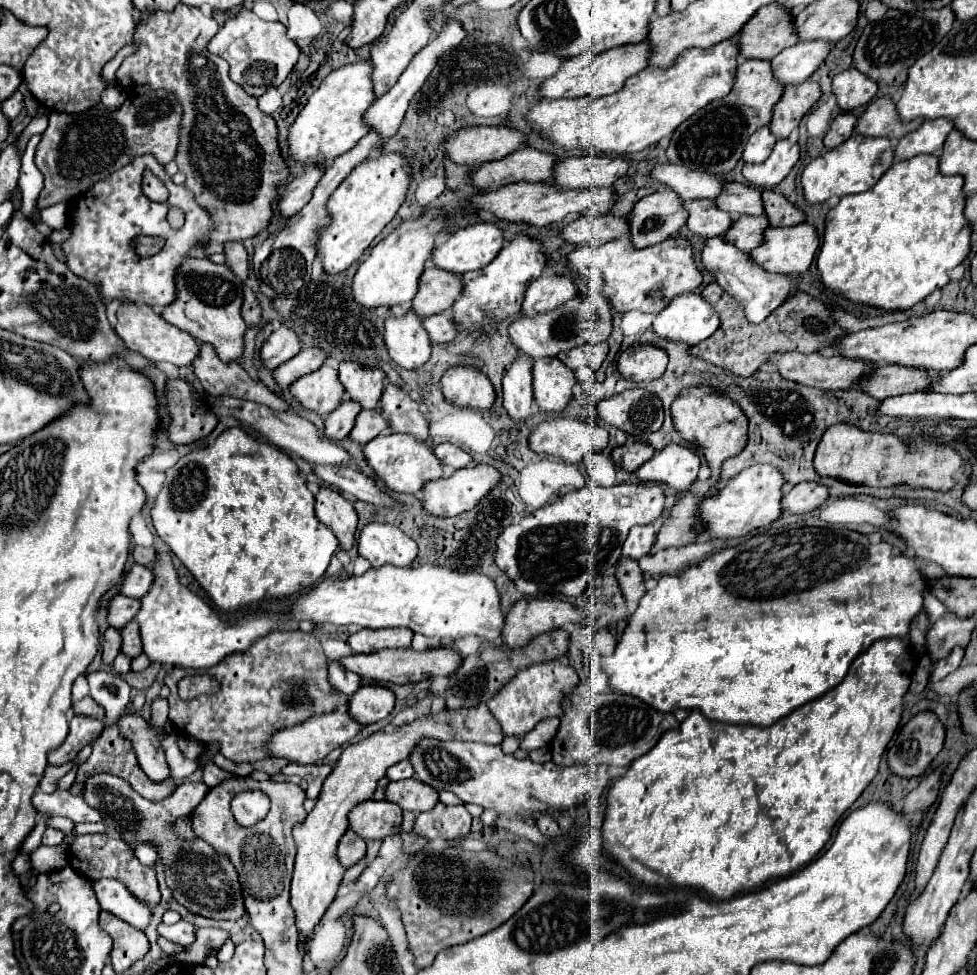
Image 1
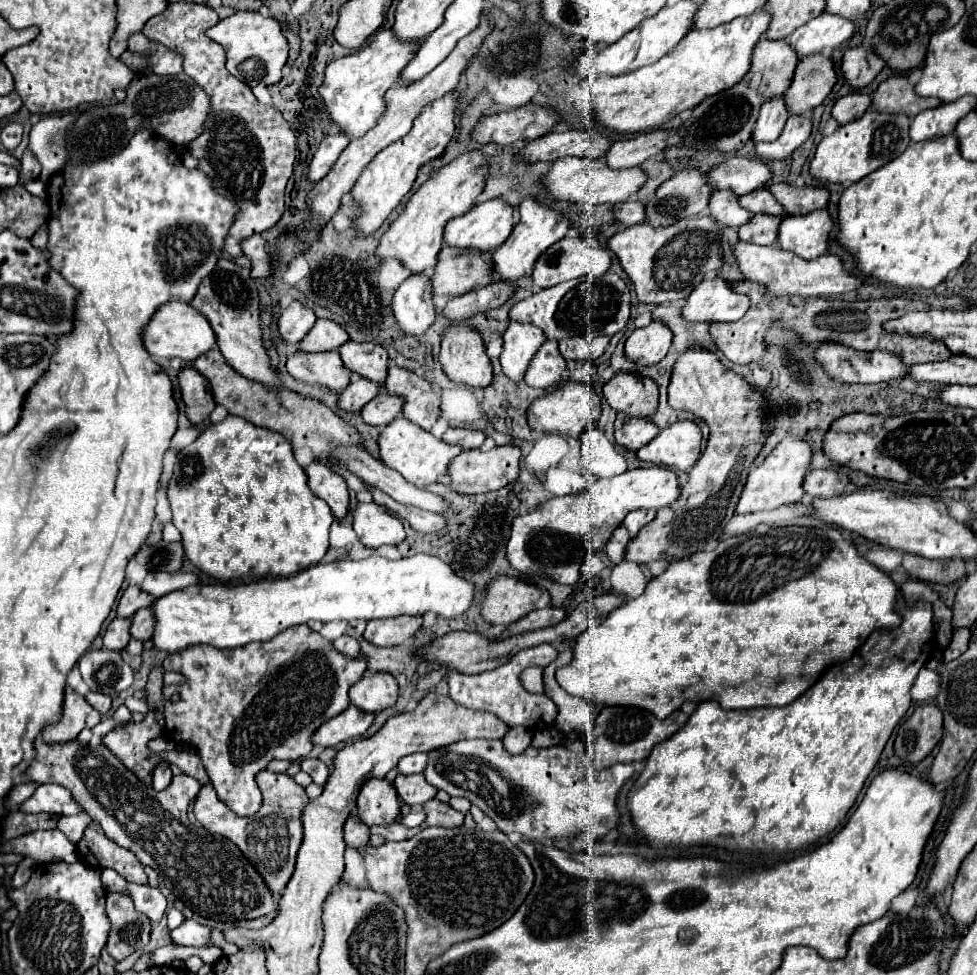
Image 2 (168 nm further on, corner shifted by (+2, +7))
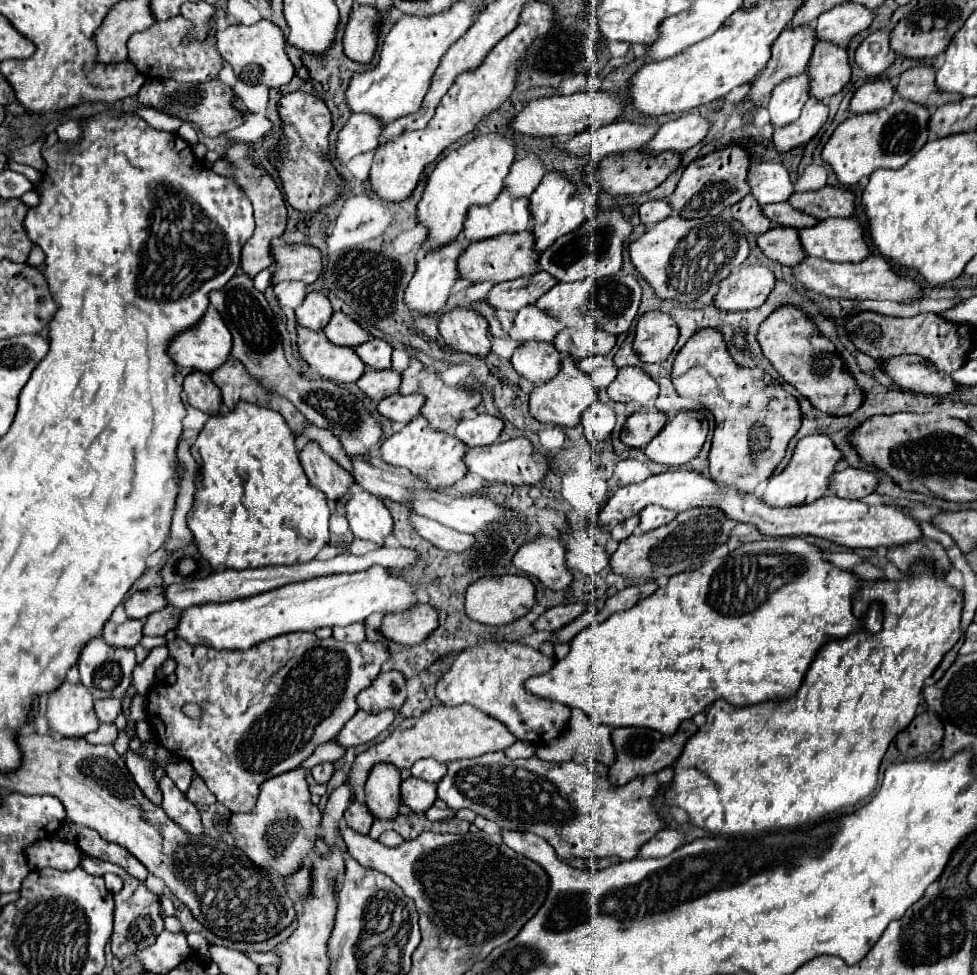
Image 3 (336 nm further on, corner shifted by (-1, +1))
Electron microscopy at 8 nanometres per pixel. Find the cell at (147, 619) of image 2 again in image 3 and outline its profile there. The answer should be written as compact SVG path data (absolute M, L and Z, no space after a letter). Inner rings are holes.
M164 607L162 611L158 613L150 613L146 619L144 619L144 635L152 635L152 637L158 637L158 635L166 635L168 631L174 629L174 623L178 623L178 615L182 611L176 609L176 607Z

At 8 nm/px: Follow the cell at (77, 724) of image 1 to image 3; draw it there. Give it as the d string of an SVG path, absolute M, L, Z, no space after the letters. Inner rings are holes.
M68 681L46 703L46 719L50 733L62 737L86 737L98 729L98 717L94 713L94 699L82 685L70 685Z

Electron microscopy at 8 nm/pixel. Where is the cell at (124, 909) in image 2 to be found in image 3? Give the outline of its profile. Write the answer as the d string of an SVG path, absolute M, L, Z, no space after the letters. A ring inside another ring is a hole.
M84 857L80 865L82 865L88 873L92 873L92 875L116 873L116 875L124 881L122 893L116 893L113 897L115 903L114 924L112 937L110 937L110 939L112 939L112 953L114 953L118 959L126 959L126 957L134 957L138 951L150 947L150 945L156 941L156 935L164 929L158 895L150 893L144 883L140 883L140 881L134 879L134 877L130 877L130 875L128 875L122 867L118 867L118 865L104 863L104 861L98 861L98 859L92 859L92 857Z

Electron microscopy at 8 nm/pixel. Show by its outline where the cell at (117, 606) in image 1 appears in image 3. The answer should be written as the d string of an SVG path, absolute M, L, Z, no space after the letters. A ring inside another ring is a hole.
M150 587L146 591L132 593L124 605L128 619L146 619L150 613L164 609L168 603L162 599L162 587Z

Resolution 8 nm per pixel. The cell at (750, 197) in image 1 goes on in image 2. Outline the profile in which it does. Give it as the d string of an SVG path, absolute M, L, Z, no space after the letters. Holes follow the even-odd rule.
M759 189L759 191L753 191L753 193L745 195L745 197L739 197L739 203L743 205L743 209L751 211L753 215L759 215L759 213L779 215L779 217L789 215L789 213L777 203L777 199L771 195L769 189Z

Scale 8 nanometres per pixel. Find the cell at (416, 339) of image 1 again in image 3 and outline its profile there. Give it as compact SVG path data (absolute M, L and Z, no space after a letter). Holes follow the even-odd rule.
M450 243L450 245L442 247L442 251L430 251L430 255L424 255L418 261L416 273L414 273L414 277L408 283L406 293L404 293L404 305L412 315L430 317L430 315L438 313L444 307L444 303L448 299L448 293L450 293L450 287L458 281L458 271L456 271L458 255L460 255L458 245Z

